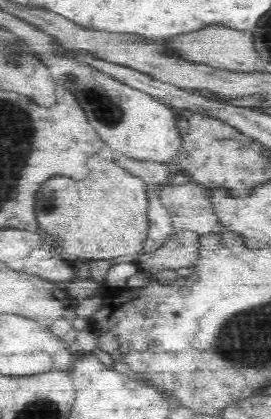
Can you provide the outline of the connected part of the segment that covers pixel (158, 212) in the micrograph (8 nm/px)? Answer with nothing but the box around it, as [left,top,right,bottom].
[138,197,173,254]

